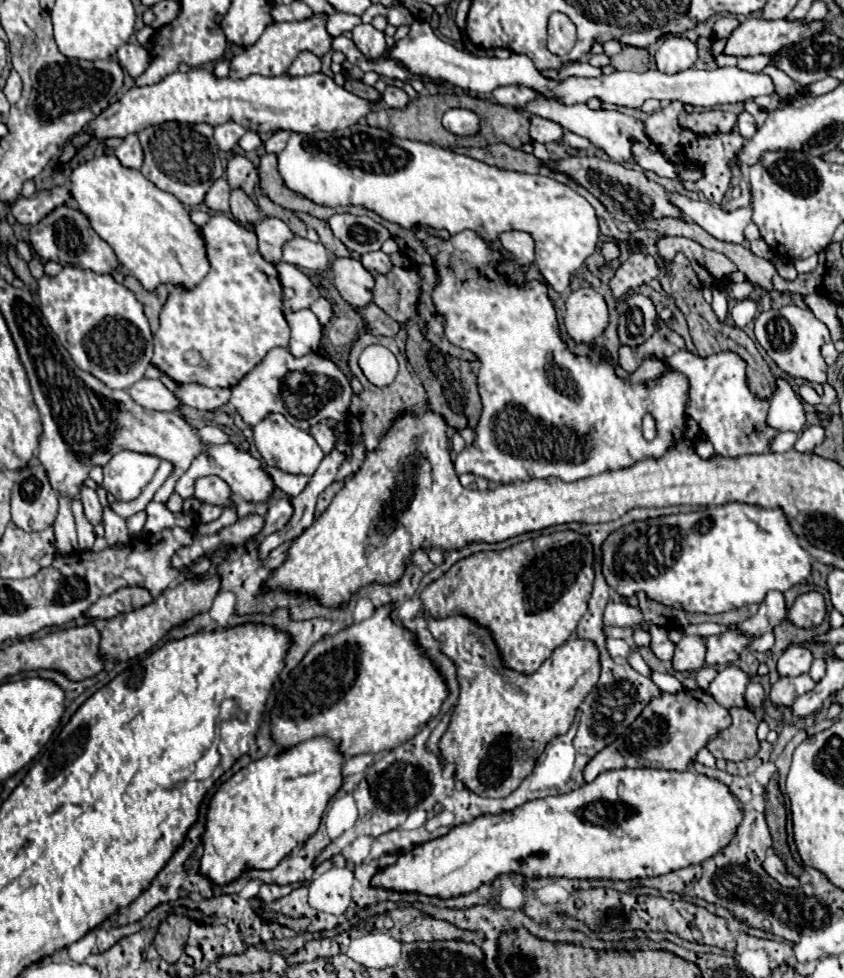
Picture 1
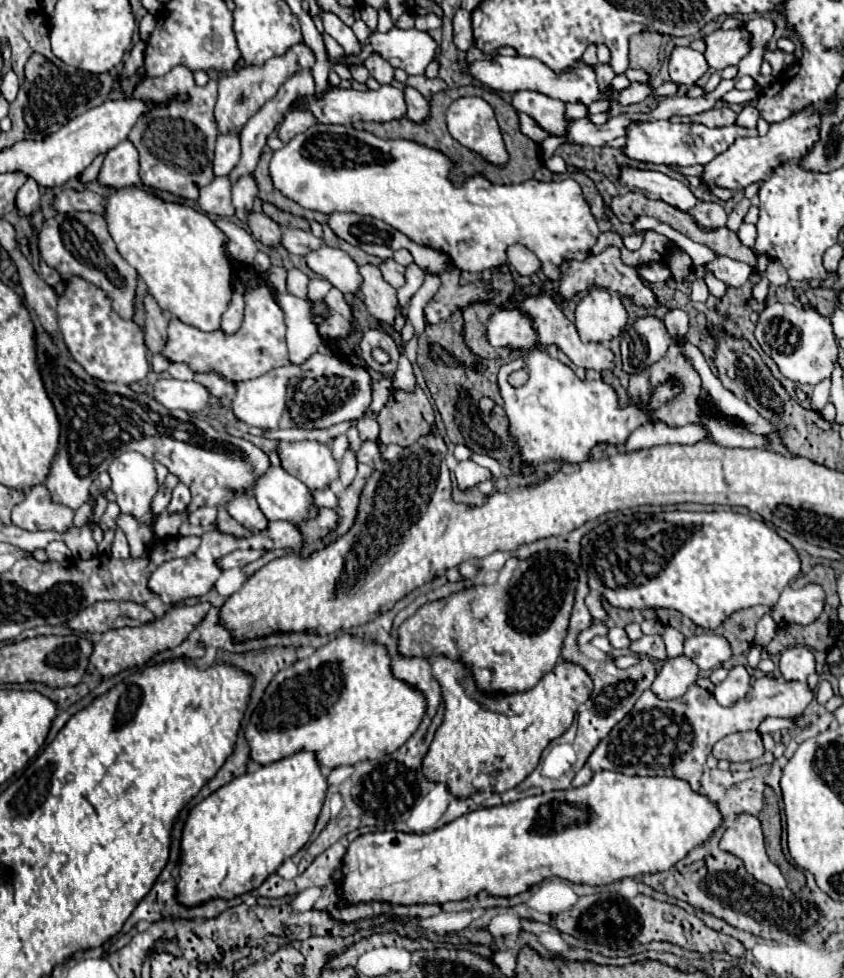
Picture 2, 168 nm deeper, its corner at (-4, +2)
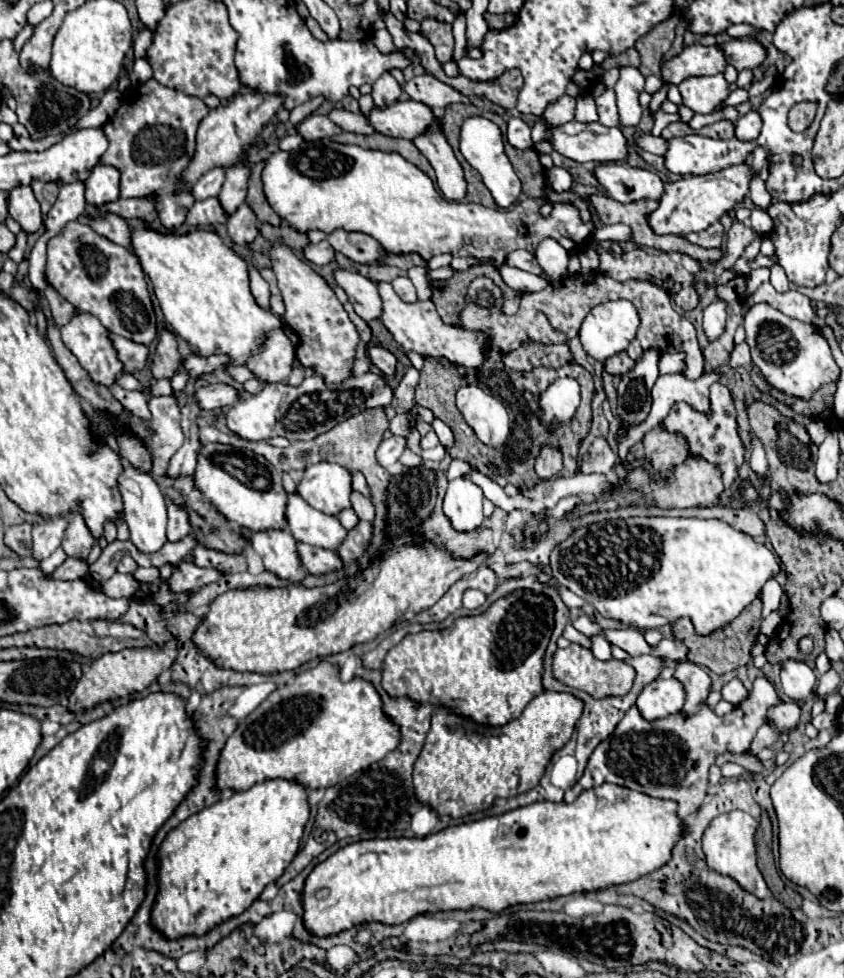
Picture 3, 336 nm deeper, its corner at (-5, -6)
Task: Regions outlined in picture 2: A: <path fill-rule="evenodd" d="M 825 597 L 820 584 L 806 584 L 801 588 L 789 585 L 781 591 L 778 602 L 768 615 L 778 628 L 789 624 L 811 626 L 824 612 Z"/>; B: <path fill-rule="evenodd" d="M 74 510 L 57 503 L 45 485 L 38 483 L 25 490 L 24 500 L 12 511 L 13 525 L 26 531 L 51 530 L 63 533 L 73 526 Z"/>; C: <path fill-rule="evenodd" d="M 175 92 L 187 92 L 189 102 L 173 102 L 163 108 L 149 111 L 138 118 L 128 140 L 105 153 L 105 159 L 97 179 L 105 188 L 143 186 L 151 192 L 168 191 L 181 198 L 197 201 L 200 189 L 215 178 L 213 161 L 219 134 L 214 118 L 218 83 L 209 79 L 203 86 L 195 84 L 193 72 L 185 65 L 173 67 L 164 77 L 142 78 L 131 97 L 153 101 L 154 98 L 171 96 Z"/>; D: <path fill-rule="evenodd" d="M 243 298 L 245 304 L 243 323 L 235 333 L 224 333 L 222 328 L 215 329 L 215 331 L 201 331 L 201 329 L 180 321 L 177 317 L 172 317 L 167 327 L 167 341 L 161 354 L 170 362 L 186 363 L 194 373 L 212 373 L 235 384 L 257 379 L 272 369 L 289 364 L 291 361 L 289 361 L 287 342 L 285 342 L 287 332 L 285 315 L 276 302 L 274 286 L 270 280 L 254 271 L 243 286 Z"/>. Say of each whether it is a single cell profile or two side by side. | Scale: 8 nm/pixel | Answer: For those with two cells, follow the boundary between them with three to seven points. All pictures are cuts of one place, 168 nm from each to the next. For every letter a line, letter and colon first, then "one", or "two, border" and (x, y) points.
A: one
B: one
C: two, border (128, 140), (138, 153), (138, 174), (141, 185)
D: one

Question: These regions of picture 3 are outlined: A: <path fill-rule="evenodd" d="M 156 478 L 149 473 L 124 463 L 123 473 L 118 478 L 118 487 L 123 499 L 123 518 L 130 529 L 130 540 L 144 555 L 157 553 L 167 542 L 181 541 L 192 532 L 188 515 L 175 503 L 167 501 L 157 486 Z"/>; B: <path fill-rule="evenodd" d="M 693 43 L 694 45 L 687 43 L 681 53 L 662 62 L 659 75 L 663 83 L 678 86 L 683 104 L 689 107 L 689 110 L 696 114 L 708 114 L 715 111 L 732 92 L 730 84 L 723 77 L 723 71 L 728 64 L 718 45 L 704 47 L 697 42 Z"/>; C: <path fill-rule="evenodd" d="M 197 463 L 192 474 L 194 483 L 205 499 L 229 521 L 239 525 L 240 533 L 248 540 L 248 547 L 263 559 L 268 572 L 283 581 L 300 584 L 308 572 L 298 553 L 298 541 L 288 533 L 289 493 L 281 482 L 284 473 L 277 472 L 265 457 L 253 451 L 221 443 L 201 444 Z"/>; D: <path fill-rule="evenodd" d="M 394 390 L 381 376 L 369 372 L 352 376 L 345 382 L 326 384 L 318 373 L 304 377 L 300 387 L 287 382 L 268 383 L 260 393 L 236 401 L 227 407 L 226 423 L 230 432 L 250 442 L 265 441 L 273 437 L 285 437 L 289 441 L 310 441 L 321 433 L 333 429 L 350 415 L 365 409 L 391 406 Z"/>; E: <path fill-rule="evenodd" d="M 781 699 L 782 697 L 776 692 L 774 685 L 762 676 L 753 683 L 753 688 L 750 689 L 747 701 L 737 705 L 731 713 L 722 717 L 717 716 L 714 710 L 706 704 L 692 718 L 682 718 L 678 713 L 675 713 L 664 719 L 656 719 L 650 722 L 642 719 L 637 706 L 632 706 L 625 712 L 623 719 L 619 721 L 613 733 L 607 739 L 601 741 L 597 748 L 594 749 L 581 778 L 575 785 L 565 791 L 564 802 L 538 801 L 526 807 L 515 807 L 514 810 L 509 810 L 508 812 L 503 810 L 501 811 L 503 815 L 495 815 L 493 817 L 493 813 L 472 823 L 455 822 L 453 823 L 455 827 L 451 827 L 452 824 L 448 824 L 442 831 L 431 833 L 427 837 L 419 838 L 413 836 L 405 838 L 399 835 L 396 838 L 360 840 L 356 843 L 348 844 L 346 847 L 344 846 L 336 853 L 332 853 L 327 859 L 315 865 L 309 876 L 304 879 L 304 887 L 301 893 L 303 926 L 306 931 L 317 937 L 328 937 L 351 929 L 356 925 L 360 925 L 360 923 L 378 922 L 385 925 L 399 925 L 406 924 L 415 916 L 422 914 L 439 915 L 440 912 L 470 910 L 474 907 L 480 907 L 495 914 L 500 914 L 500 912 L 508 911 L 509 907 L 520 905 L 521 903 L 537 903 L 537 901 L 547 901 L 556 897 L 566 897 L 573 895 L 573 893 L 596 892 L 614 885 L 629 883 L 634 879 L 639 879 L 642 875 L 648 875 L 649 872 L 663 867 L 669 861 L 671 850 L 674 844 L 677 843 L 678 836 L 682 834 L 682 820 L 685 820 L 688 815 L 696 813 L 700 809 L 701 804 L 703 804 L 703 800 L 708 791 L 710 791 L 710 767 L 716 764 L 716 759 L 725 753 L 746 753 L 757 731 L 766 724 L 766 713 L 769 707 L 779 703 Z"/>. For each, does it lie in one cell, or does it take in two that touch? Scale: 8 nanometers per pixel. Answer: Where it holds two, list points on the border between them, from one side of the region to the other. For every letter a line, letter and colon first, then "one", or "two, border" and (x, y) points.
A: two, border (167, 501), (165, 503), (167, 513), (165, 535), (168, 541)
B: two, border (722, 73), (689, 77), (677, 85)
C: two, border (239, 529), (244, 527), (252, 531), (267, 529), (287, 531)
D: one
E: two, border (564, 802), (571, 802), (583, 790), (612, 782), (653, 797), (672, 800), (681, 820)

